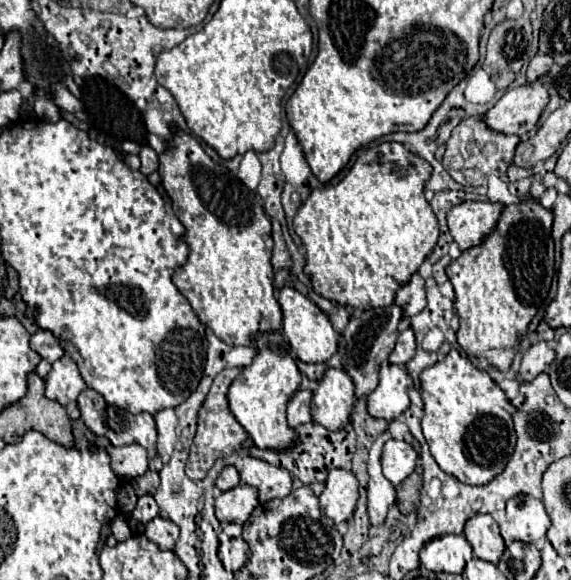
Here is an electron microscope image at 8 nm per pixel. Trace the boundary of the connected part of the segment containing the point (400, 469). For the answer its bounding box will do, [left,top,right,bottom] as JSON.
[383,440,417,486]

